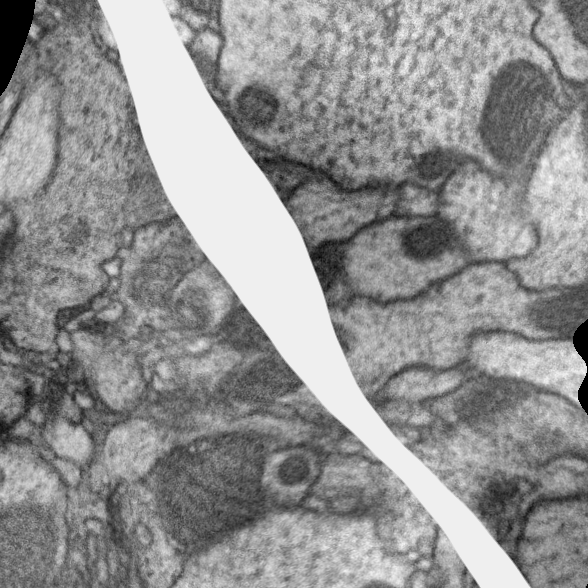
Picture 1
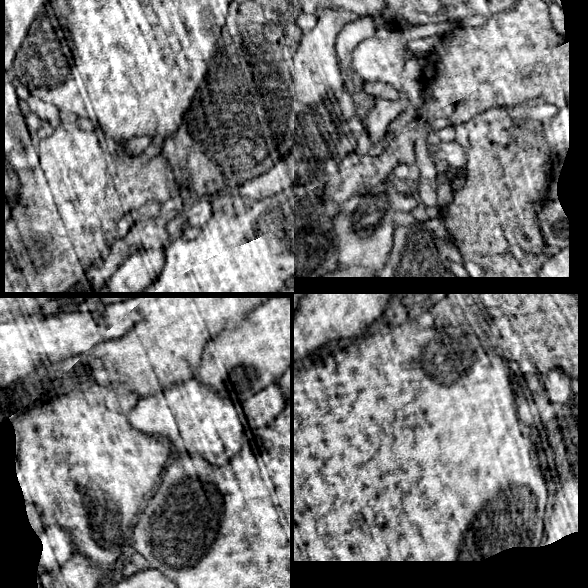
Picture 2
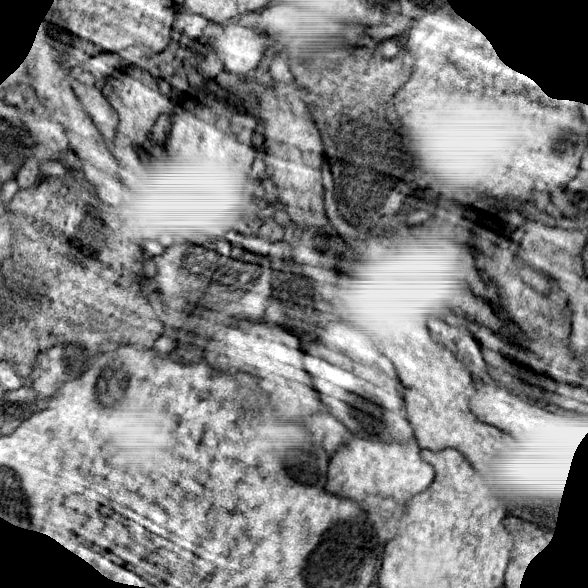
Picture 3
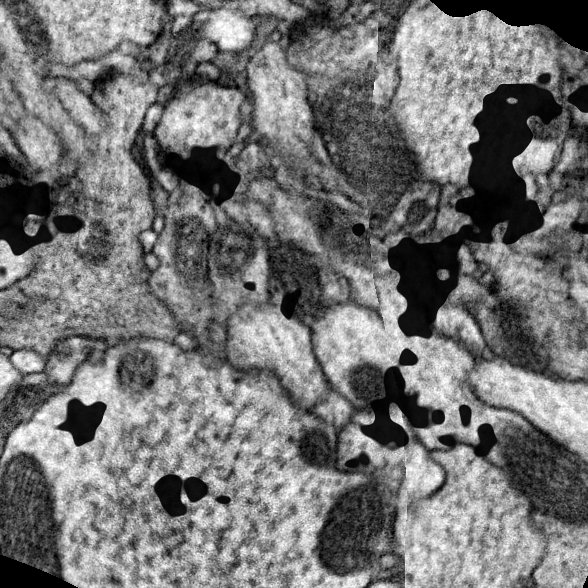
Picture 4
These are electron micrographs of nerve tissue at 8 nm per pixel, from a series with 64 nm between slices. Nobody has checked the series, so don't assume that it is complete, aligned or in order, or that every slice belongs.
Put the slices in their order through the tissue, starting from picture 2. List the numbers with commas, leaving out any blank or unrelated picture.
2, 1, 4, 3

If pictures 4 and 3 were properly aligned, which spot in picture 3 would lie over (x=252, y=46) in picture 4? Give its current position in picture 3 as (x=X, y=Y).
(x=259, y=66)

